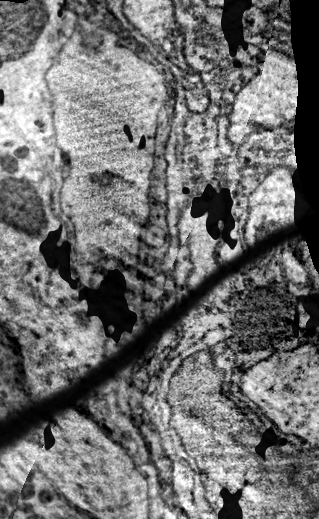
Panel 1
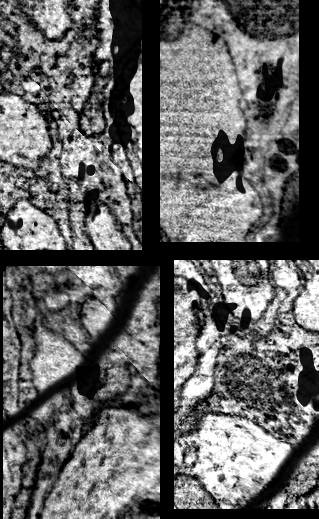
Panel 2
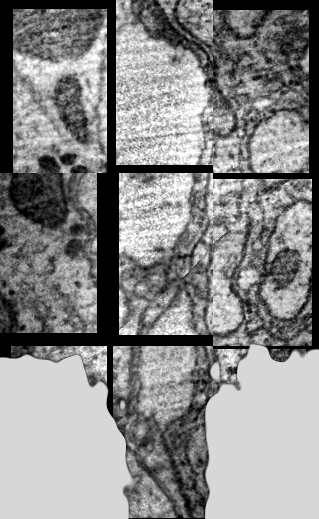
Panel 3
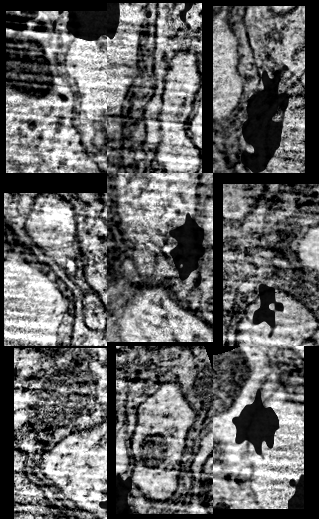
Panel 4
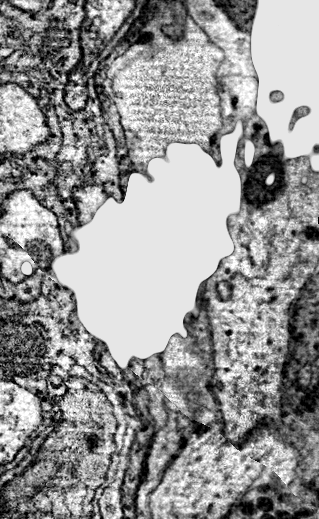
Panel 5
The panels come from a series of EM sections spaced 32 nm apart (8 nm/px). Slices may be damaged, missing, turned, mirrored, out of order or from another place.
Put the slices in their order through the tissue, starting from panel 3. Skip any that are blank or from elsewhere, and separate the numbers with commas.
3, 2, 4, 1, 5

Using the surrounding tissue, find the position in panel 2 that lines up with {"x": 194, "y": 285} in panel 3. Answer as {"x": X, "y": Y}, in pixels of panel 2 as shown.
{"x": 27, "y": 310}

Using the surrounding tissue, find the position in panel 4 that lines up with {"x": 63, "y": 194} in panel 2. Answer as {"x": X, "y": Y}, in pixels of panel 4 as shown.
{"x": 127, "y": 382}

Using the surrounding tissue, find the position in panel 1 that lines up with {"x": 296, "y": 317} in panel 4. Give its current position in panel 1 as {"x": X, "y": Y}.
{"x": 292, "y": 79}

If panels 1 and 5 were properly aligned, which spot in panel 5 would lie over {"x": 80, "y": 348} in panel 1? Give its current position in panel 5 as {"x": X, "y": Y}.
{"x": 232, "y": 316}

